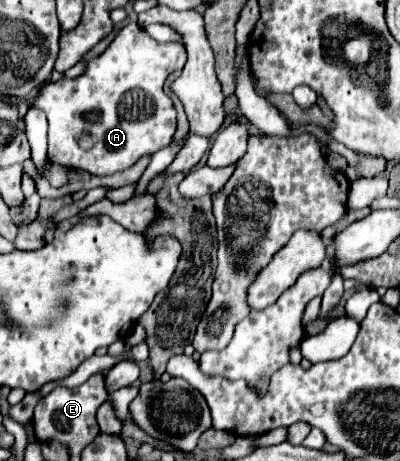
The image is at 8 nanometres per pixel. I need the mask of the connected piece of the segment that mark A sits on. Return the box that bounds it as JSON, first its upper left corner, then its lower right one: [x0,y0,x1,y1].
[29,21,186,175]

